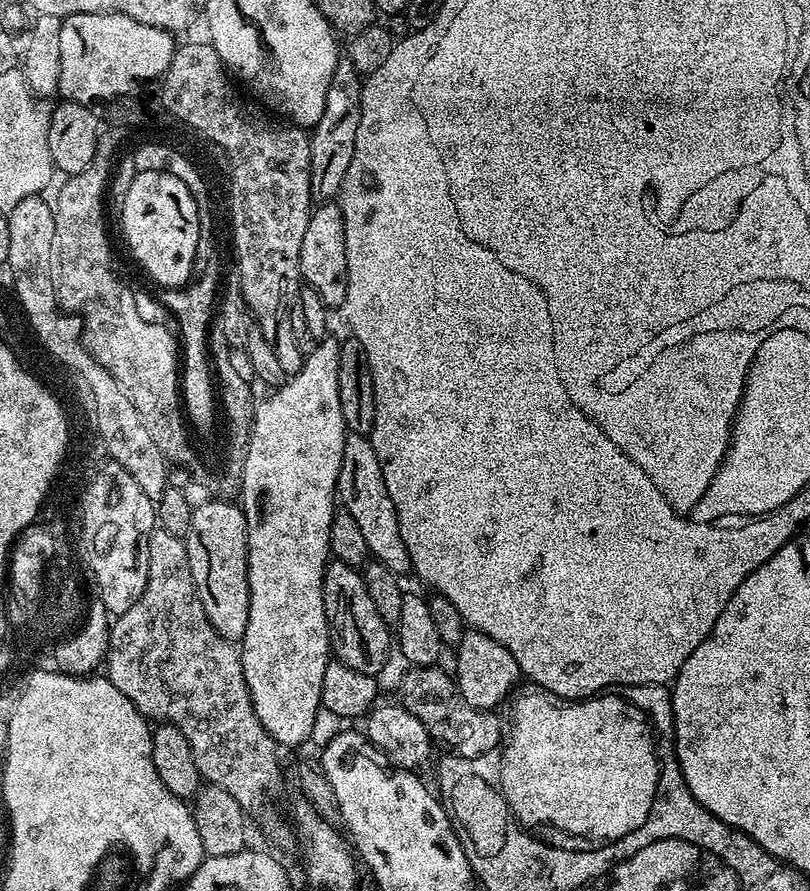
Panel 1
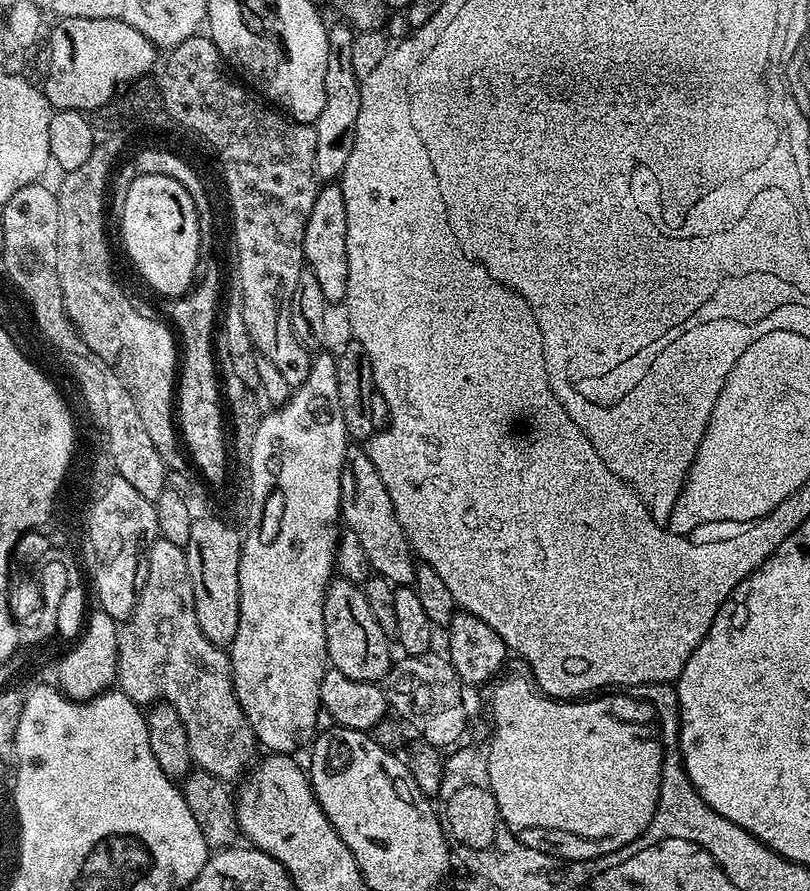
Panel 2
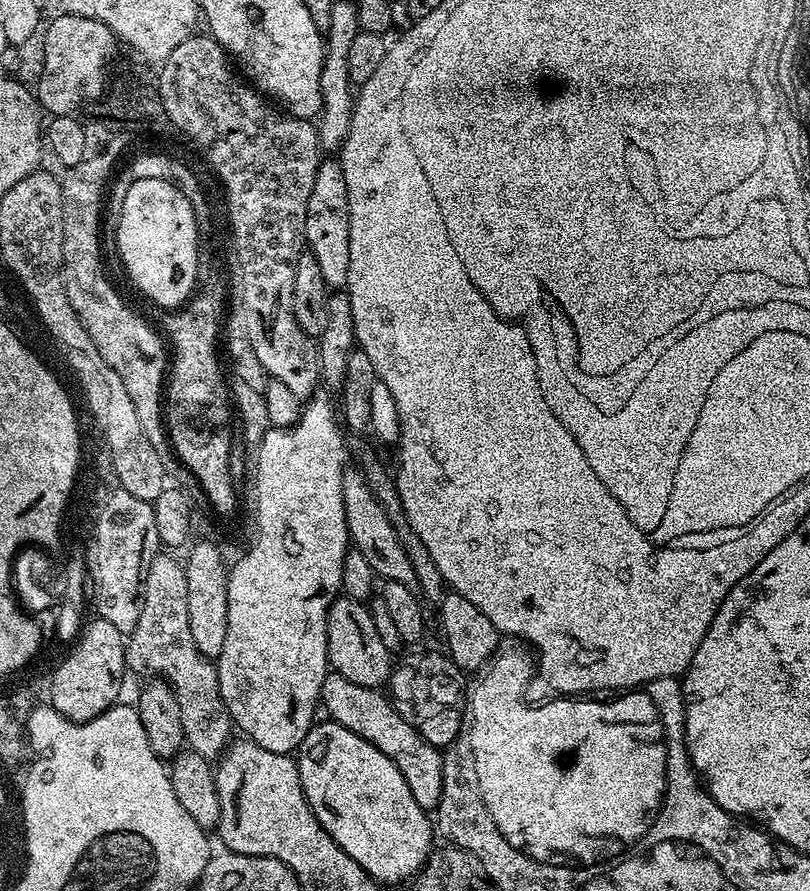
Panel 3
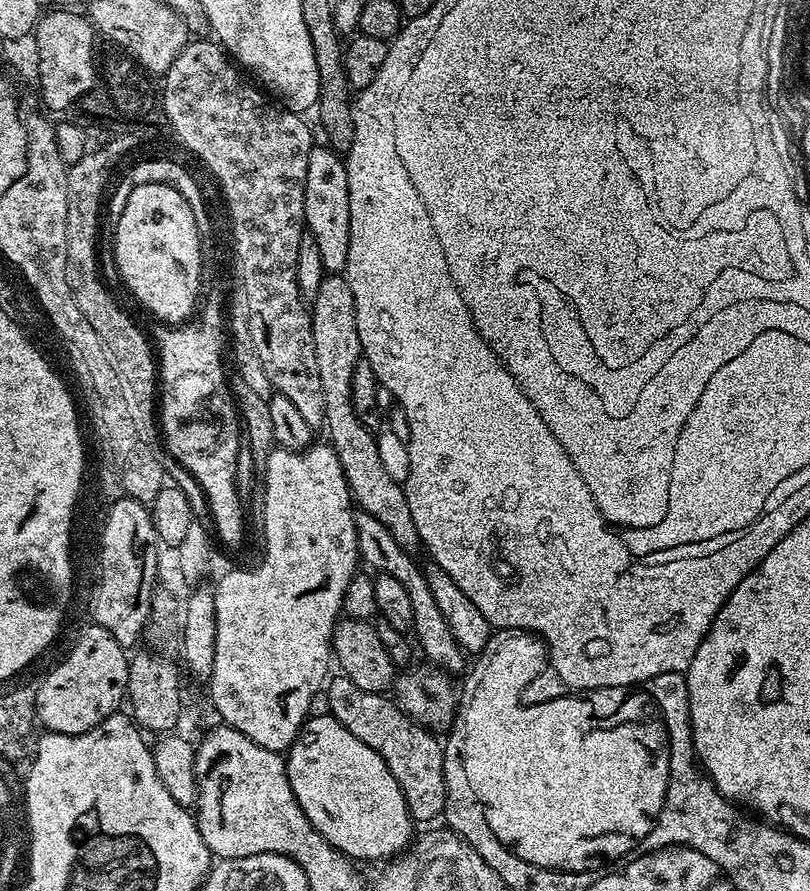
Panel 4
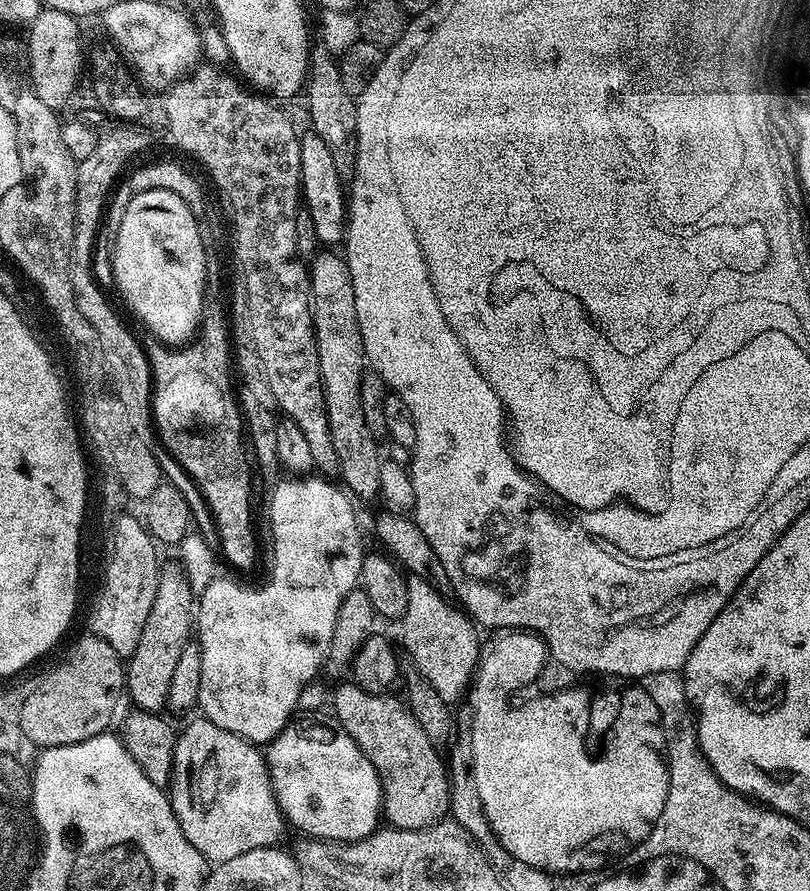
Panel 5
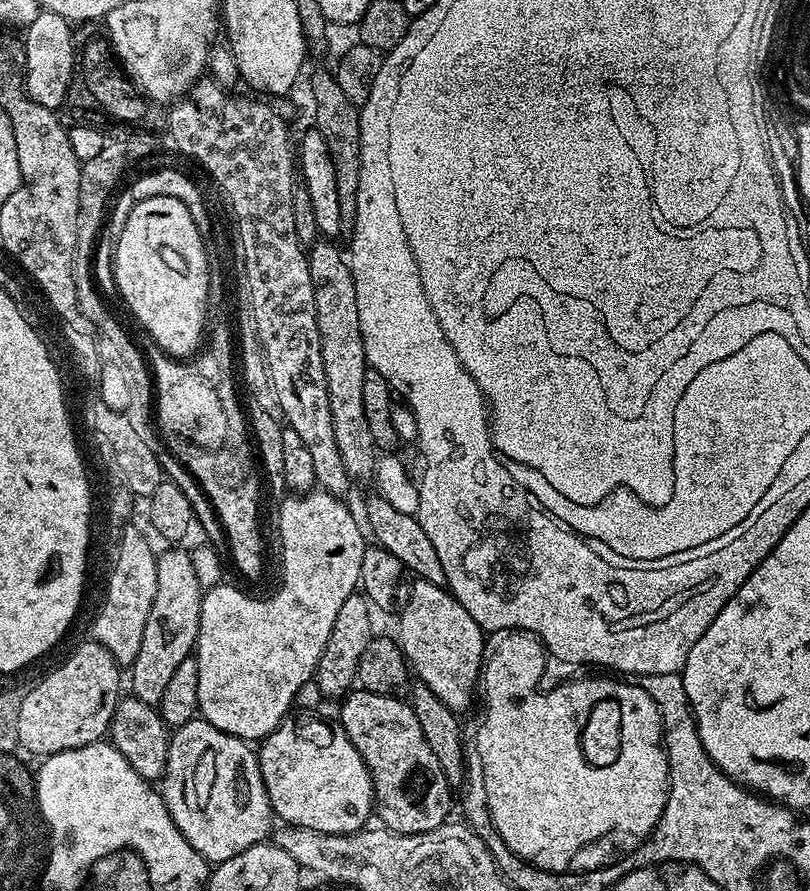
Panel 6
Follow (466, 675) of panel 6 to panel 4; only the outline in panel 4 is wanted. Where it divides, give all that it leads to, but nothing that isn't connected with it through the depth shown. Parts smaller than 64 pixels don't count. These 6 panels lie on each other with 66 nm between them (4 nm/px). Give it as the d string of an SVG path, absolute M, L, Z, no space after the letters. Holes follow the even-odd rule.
M357 511L355 517L360 560L363 563L368 563L370 567L376 568L377 573L385 572L398 578L398 582L402 582L402 586L406 586L406 594L410 594L410 603L414 609L414 622L411 631L416 632L414 640L418 648L418 643L420 643L420 648L424 651L425 658L428 659L425 661L449 674L460 671L463 673L466 654L460 649L458 642L454 642L454 634L450 634L450 626L446 626L446 618L442 618L442 610L438 610L438 602L434 602L434 594L430 594L430 586L424 577L421 565L419 563L416 565L411 560L413 557L404 552L402 546L398 546L398 542L394 542L390 530L386 530L386 526L382 526L382 522L378 522L378 518L374 518L374 514Z

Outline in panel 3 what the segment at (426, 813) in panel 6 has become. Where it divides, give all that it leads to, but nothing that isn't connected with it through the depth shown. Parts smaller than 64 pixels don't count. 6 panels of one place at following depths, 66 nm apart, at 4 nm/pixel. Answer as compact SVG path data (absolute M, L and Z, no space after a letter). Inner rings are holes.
M329 671L327 678L322 682L320 702L325 703L332 720L346 726L358 738L366 738L398 770L402 770L402 778L406 778L406 786L410 786L410 794L414 794L414 802L426 810L435 810L440 807L443 786L444 757L441 749L426 740L418 730L406 722L391 700L383 691L366 686L358 686L358 682L350 682L350 678L342 678L342 674Z

